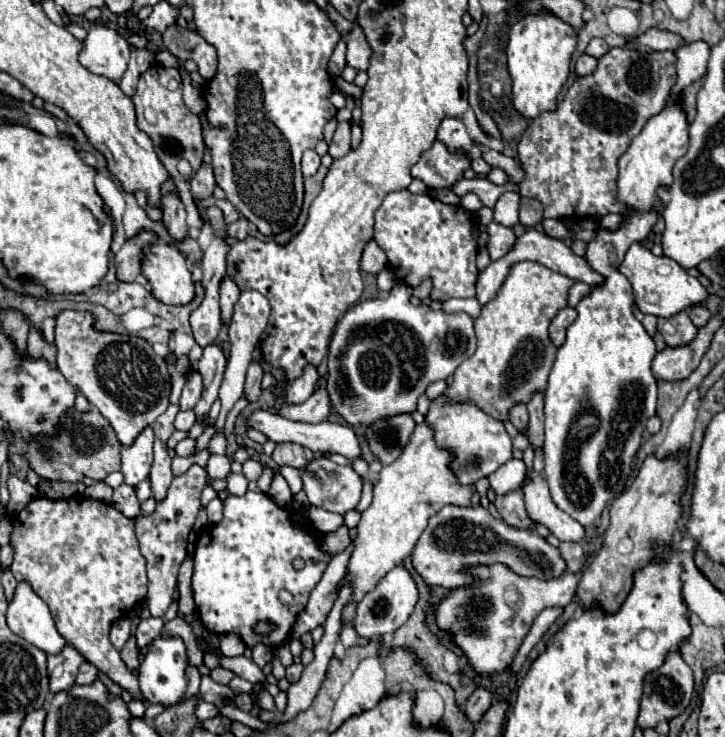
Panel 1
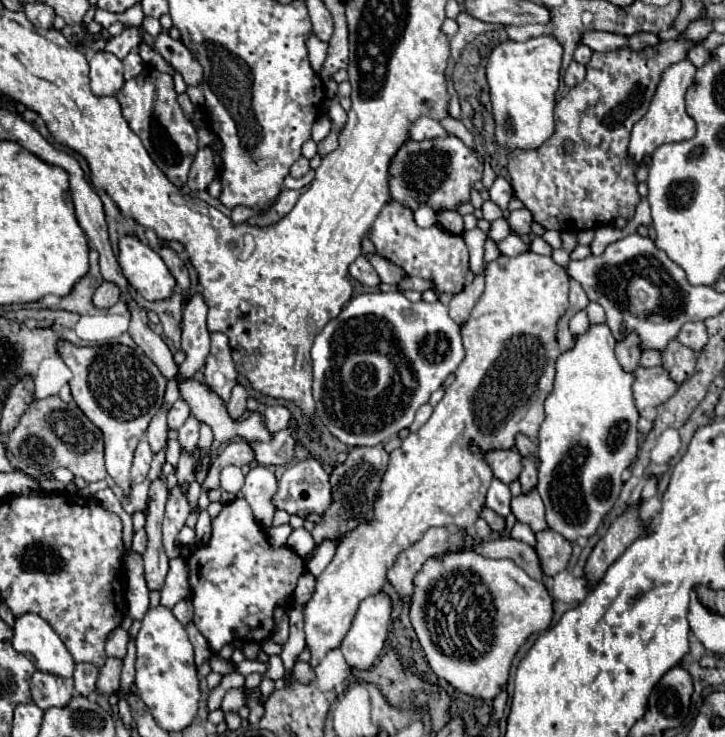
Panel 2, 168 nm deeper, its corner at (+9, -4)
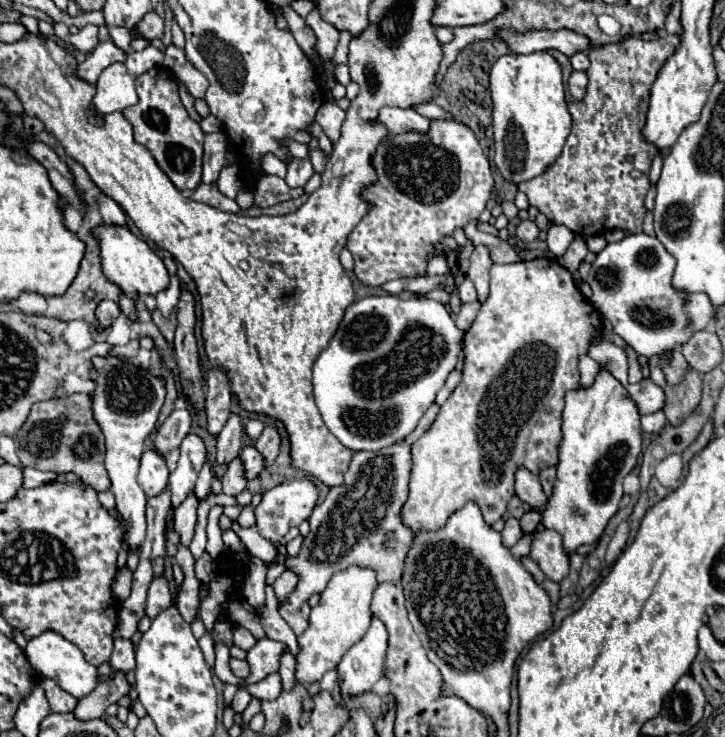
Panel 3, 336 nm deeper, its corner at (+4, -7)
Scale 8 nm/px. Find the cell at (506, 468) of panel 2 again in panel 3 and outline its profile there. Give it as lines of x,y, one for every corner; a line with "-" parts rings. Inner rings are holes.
519,468
515,472
515,494
523,502
527,502
529,506
539,508
539,510
543,510
543,506
547,502
547,496
541,490
539,478
533,472
529,472
527,468

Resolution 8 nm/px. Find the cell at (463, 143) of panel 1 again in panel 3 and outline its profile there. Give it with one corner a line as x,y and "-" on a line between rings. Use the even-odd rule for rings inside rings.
383,108
379,112
379,120
389,128
391,134
403,134
403,132
427,132
431,126
431,120
417,114
415,110
407,108

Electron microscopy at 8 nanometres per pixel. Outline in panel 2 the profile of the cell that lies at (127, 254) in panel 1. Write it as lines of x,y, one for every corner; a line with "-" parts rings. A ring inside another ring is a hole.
102,283
96,293
94,293
94,305
98,309
108,309
112,307
116,301
120,301
120,293
118,293
118,287
116,285
110,285
110,283

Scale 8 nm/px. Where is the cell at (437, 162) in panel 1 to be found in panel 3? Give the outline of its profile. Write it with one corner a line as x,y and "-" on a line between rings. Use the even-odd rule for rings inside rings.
431,120
427,134
409,132
389,136
379,144
373,156
373,166
379,180
363,192
365,200
371,202
373,208
347,240
347,248
355,260
355,274
367,286
381,286
383,282
405,276
421,276
431,256
431,244
441,242
445,234
453,234
457,226
465,226
469,220
479,218
489,200
489,192
495,186
489,160
473,130
455,120

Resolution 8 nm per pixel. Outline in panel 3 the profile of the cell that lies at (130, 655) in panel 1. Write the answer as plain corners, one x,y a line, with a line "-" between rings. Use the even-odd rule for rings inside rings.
113,670
111,678
105,682
99,682
97,688
87,694
83,700
79,700
77,708
73,710
73,714
79,720
91,720
91,718
101,718
105,714
105,708
109,704
119,702
127,692
129,692
129,682
125,678
123,672

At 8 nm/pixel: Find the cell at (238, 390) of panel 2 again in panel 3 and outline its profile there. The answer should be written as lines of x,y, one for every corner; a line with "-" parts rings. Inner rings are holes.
231,414
221,434
217,436
217,462
231,462
241,452
243,438
243,418

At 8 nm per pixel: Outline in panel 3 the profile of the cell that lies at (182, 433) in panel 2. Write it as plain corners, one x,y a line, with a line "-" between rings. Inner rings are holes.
187,434
179,448
181,448
181,458
177,462
177,468
169,476
173,508
177,508
185,500
189,490
193,490
197,474
199,474
205,458
207,458
205,444
197,434

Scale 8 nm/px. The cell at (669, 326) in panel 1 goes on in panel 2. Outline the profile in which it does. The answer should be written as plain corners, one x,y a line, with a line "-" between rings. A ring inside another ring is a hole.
676,339
670,341
670,345
662,351
662,365
668,371
670,379
676,385
682,385
684,381
688,381
694,373
694,365
696,365
696,353
692,349
686,349
684,345
680,345

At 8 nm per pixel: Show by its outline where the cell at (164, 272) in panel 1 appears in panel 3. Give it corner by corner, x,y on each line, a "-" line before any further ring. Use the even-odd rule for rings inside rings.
99,226
93,230
93,234
99,238
101,244
101,262
103,262
103,272
105,276
117,284
123,292
127,294
149,294
155,296
163,292
169,284
169,274
161,258
149,248
149,244
135,236
127,226

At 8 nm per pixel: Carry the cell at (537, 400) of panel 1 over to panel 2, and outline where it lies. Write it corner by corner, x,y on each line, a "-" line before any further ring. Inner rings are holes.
524,457
522,459
524,467
522,467
522,473
520,473
520,483
522,483
522,493
530,493
536,483
538,483
538,471
536,471
536,465
534,461
530,461
530,457

